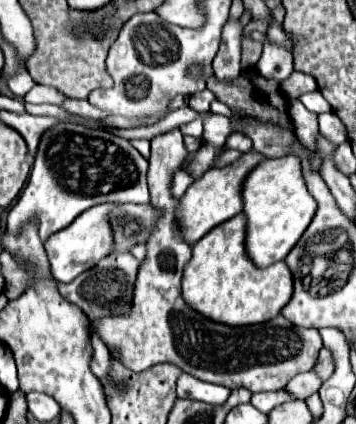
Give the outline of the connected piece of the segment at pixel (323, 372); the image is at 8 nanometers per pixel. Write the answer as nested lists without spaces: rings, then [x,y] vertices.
[[[322,348],[320,356],[318,356],[318,362],[314,366],[314,372],[320,376],[322,382],[326,382],[330,378],[330,374],[334,372],[334,362],[330,360],[330,352],[326,352],[326,348]]]

